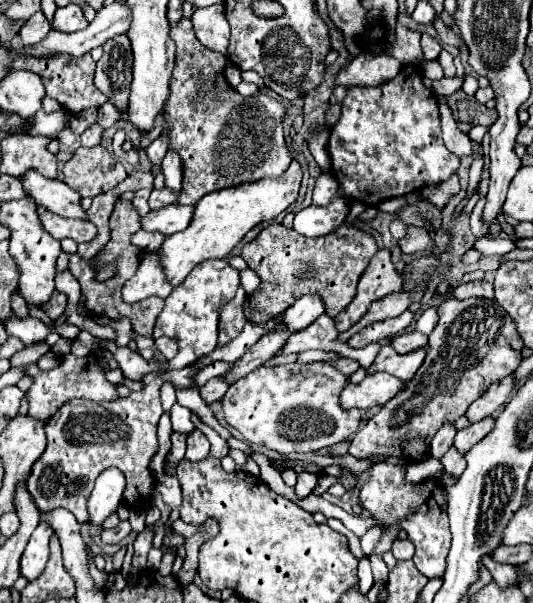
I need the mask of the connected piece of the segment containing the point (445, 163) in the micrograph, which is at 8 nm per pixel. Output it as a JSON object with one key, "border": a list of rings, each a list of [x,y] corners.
{"border":[[[403,66],[393,80],[379,84],[375,88],[353,86],[349,90],[347,98],[343,100],[339,122],[331,126],[329,156],[333,160],[331,174],[341,184],[341,194],[329,206],[323,206],[323,208],[313,206],[295,214],[293,230],[297,230],[297,234],[307,238],[319,238],[323,234],[331,234],[333,230],[337,230],[343,224],[349,204],[353,200],[373,206],[391,196],[405,196],[411,190],[419,190],[423,184],[435,184],[435,182],[447,180],[459,166],[459,158],[445,148],[441,138],[437,96],[421,84],[421,72],[417,66]]]}

